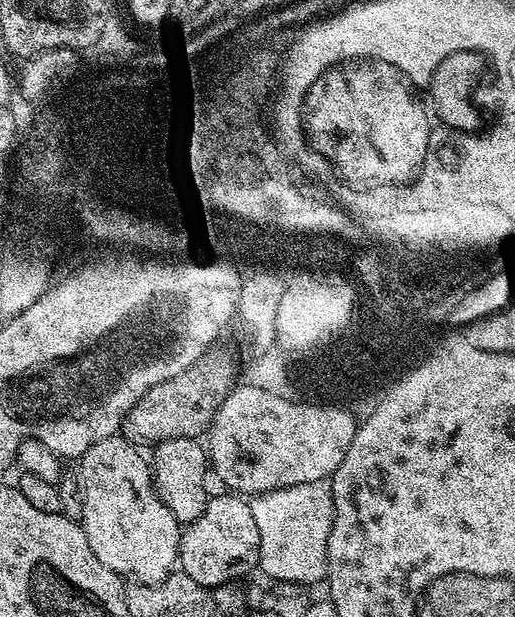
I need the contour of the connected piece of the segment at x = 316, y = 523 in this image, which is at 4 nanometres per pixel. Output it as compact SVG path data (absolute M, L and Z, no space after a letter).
M329 479L262 492L250 500L260 535L259 571L276 582L314 585L326 579L327 540L335 516Z

